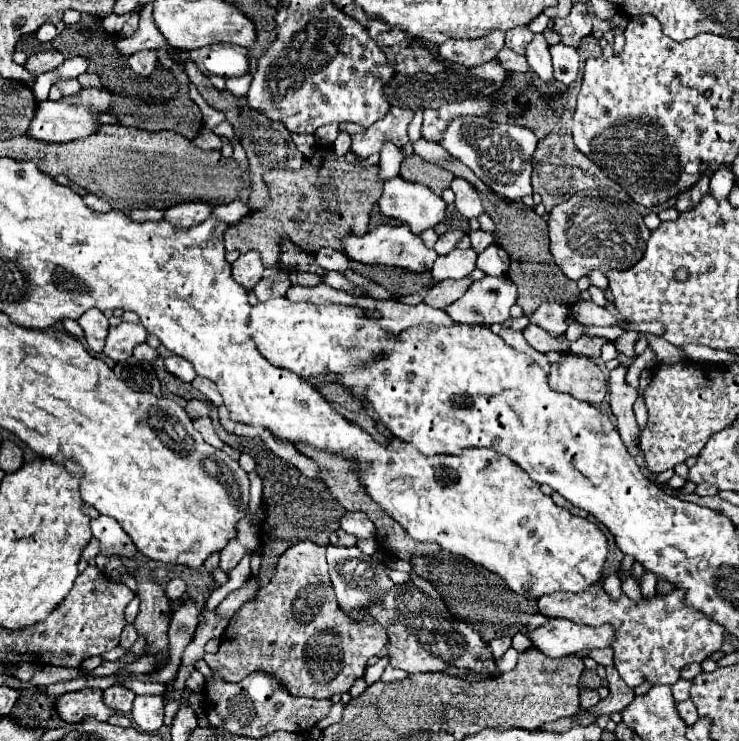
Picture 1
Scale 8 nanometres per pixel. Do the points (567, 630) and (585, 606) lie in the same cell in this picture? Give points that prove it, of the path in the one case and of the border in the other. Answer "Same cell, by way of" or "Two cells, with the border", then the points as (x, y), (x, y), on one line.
Two cells, with the border (548, 619), (568, 619), (577, 625), (588, 625), (591, 627), (600, 627), (606, 624), (612, 625), (614, 627), (614, 635), (611, 646)

